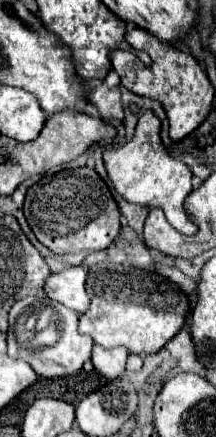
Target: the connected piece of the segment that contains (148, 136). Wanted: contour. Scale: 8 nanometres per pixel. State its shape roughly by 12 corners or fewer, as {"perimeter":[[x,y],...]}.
{"perimeter":[[140,116],[126,146],[106,150],[126,202],[160,208],[182,234],[192,172],[164,150],[160,120]]}

